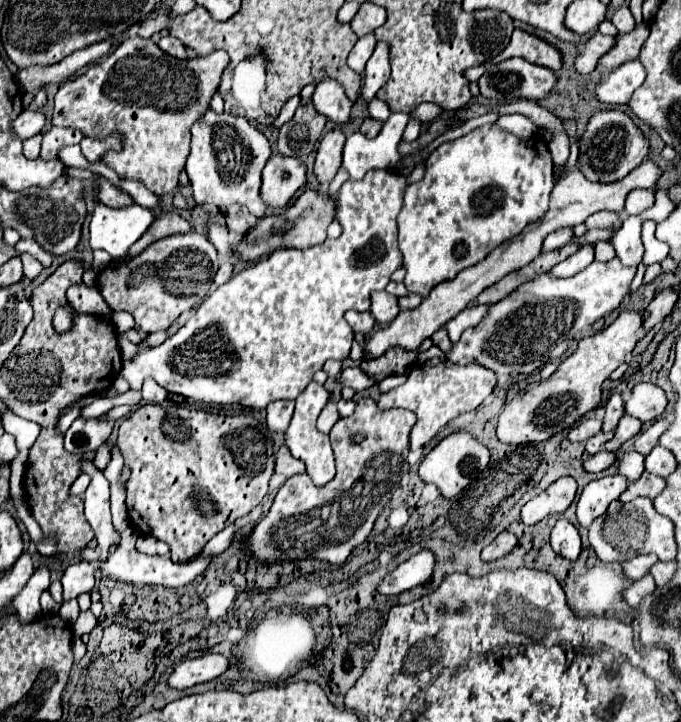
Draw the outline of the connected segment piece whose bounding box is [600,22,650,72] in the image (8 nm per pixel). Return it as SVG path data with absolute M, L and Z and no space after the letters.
M646 22L638 24L626 36L618 36L618 44L606 56L602 56L600 64L606 68L606 72L612 72L614 68L622 66L624 62L636 60L640 56L640 52L642 52L642 44L646 42L648 36L650 36L648 24Z

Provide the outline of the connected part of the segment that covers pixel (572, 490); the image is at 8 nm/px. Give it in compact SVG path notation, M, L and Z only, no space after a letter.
M572 476L560 478L554 484L550 484L542 494L534 496L526 506L522 508L522 522L532 526L538 524L548 514L560 514L564 512L576 496L576 480Z

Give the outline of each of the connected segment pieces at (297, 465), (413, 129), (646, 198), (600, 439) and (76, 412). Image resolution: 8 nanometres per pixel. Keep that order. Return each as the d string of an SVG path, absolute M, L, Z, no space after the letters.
M282 446L278 450L278 458L276 458L276 472L284 474L286 478L294 476L294 474L304 474L306 472L306 464L302 464L302 460L296 460L290 450L286 446Z
M412 118L410 122L408 122L408 126L406 126L406 130L404 130L404 142L414 142L414 140L418 140L418 136L420 136L420 126L422 126L422 122L420 120L416 120L416 118Z
M634 190L626 198L626 214L642 214L654 204L654 190Z
M600 432L598 436L592 436L592 438L586 442L586 450L588 450L588 454L596 454L596 452L600 452L602 446L604 446L612 436L614 436L614 432L608 432L608 434Z
M74 408L74 410L70 410L70 412L66 412L60 420L58 420L58 426L56 426L56 430L60 432L60 434L64 434L68 428L70 428L70 424L76 420L80 416L80 408Z

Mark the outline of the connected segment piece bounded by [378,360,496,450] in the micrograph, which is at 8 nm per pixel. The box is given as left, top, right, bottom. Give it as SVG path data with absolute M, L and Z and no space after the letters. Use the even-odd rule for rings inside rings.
M444 360L436 366L428 366L428 364L416 364L410 372L408 372L408 380L406 384L382 394L378 398L378 406L380 408L408 408L412 412L416 412L418 422L410 434L410 448L422 448L426 442L430 442L440 428L444 428L450 420L454 420L456 416L464 414L464 412L472 412L478 408L478 404L492 394L496 386L496 372L484 368L478 362L470 362L466 366L454 364L450 360ZM414 432L422 432L422 436L414 436Z

